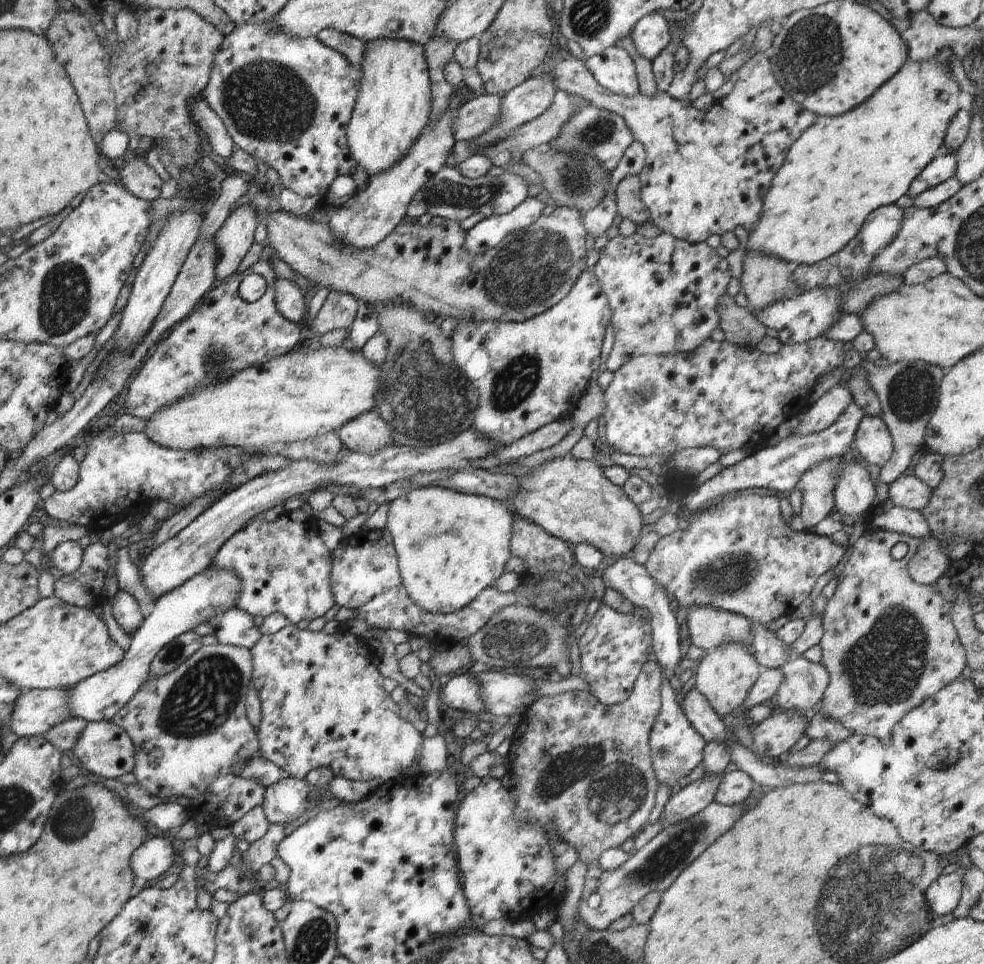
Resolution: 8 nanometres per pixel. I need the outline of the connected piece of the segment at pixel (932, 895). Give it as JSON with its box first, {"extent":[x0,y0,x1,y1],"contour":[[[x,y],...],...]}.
{"extent":[925,873,963,916],"contour":[[[957,873],[940,876],[927,888],[925,897],[937,916],[950,914],[958,905],[963,889],[963,878]]]}

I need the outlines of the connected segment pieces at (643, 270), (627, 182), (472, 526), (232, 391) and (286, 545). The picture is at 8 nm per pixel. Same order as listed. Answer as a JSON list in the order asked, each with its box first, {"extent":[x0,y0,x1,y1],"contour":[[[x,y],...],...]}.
[{"extent":[591,232,732,372],"contour":[[[637,232],[629,237],[617,234],[599,250],[599,259],[591,270],[601,283],[611,308],[615,341],[605,360],[610,372],[616,372],[634,356],[688,353],[710,338],[712,330],[719,326],[718,299],[726,293],[732,277],[728,261],[719,257],[706,241],[692,244],[668,233],[654,238],[643,237]]]},{"extent":[616,175,650,226],"contour":[[[628,175],[616,190],[617,212],[623,219],[631,220],[636,226],[650,220],[649,210],[641,199],[638,175]]]},{"extent":[386,487,515,613],"contour":[[[420,487],[412,489],[408,494],[394,499],[388,508],[386,528],[390,531],[397,552],[397,559],[399,564],[399,571],[407,590],[408,596],[416,603],[422,610],[431,613],[451,613],[468,605],[470,601],[478,596],[485,588],[491,587],[494,581],[499,578],[504,572],[504,565],[510,560],[511,550],[510,541],[512,538],[513,522],[515,521],[512,512],[509,512],[501,501],[493,499],[484,495],[469,495],[466,493],[459,493],[452,489],[445,489],[444,487]]]},{"extent":[144,344,382,451],"contour":[[[308,344],[304,349],[297,352],[289,352],[285,355],[270,359],[265,363],[258,363],[252,365],[250,368],[240,371],[232,378],[225,381],[218,380],[218,382],[211,384],[210,387],[197,387],[190,395],[179,399],[172,405],[160,409],[149,421],[146,421],[146,432],[144,434],[160,446],[172,449],[191,451],[200,448],[215,449],[221,447],[236,447],[236,446],[252,446],[258,448],[259,446],[269,447],[276,443],[293,443],[303,441],[309,438],[314,438],[316,435],[323,435],[326,433],[334,433],[339,428],[342,428],[347,422],[365,412],[370,412],[375,408],[375,394],[378,390],[378,379],[382,377],[382,368],[374,363],[368,362],[362,353],[354,350],[348,350],[345,347],[320,347],[318,345]]]},{"extent":[212,515,335,625],"contour":[[[282,515],[269,523],[262,517],[254,518],[229,538],[215,554],[212,567],[228,569],[241,582],[242,588],[237,600],[237,608],[247,612],[251,617],[266,618],[272,613],[283,614],[292,625],[300,620],[312,621],[324,616],[335,604],[330,586],[331,552],[320,538],[318,520],[314,517],[306,522],[293,522],[288,515]]]}]

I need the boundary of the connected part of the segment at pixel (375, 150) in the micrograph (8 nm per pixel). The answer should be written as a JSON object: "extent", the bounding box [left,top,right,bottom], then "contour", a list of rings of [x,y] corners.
{"extent":[347,39,431,176],"contour":[[[404,39],[367,42],[360,66],[362,80],[347,126],[347,143],[355,161],[372,176],[405,157],[421,135],[431,113],[431,78],[423,45]]]}

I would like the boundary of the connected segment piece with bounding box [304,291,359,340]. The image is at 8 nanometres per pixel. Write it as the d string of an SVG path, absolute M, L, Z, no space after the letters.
M329 291L311 328L304 329L312 340L324 333L348 328L357 315L359 300L348 293Z

